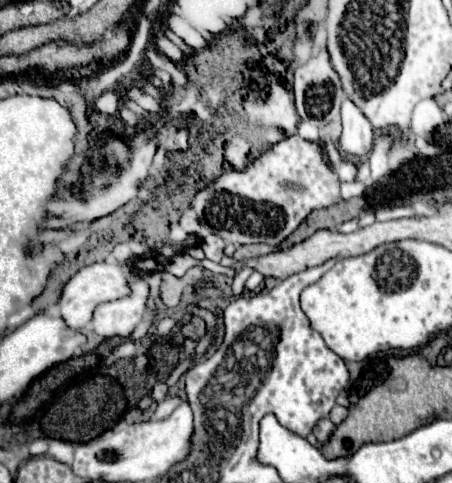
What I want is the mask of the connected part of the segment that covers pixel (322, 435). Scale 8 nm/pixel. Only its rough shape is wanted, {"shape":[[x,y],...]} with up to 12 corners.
{"shape":[[320,418],[314,426],[318,442],[328,440],[332,424],[328,418]]}

